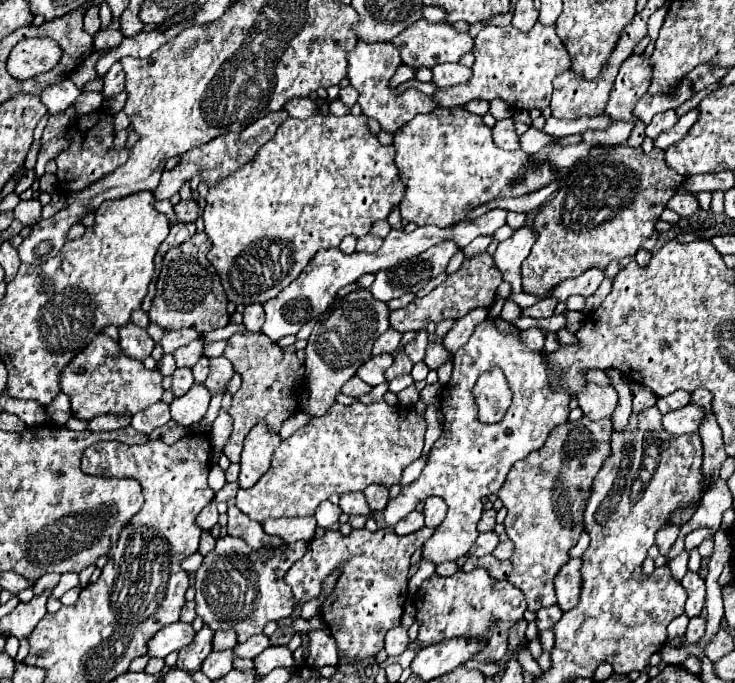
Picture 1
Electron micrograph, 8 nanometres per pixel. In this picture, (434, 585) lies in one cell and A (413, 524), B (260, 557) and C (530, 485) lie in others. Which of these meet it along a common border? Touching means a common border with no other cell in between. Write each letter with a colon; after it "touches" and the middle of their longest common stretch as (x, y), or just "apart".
A: apart
B: apart
C: touches (519, 590)

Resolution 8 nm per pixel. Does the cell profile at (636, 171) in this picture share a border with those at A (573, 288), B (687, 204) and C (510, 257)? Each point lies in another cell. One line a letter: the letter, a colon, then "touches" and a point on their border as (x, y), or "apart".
A: touches (575, 276)
B: touches (671, 197)
C: touches (525, 258)

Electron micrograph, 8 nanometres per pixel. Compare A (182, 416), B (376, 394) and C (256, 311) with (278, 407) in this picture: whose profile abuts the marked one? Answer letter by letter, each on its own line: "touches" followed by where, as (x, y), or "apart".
A: apart
B: apart
C: touches (253, 331)

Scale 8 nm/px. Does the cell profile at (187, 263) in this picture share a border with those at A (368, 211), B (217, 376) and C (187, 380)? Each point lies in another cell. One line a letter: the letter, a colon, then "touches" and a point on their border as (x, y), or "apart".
A: touches (214, 266)
B: apart
C: apart

